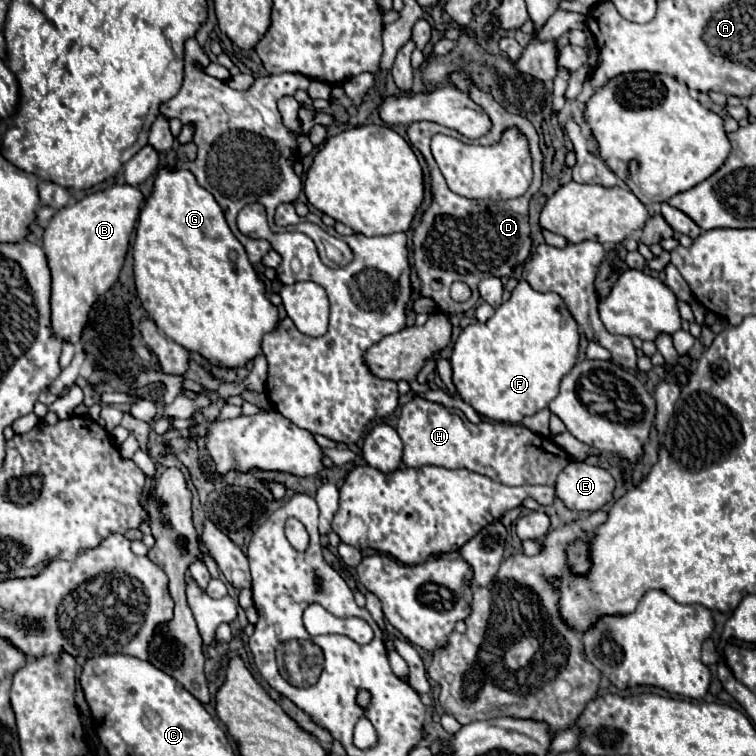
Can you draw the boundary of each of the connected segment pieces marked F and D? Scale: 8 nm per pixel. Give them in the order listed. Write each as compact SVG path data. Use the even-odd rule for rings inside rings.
M521 280L511 292L511 298L503 302L487 322L475 322L459 334L451 354L453 382L459 396L487 420L519 424L525 416L531 416L549 406L549 402L559 392L561 378L575 366L577 356L579 326L561 296L555 292L537 292L525 280Z
M449 76L449 80L459 90L469 92L477 104L487 108L487 114L493 120L493 128L489 130L489 134L485 134L477 140L469 140L469 138L461 136L459 132L445 128L445 126L439 126L439 124L433 124L433 122L413 122L407 130L407 134L409 134L411 144L421 150L421 154L425 156L425 160L429 164L431 192L433 192L433 202L431 202L429 210L423 214L421 224L413 232L413 246L415 246L413 258L415 258L417 274L423 282L421 294L433 298L439 304L441 312L455 314L455 312L467 312L469 308L477 306L477 302L479 302L479 292L477 292L479 280L483 280L487 276L497 276L497 278L511 276L515 266L523 264L529 258L529 254L531 254L531 228L529 228L527 206L529 206L531 196L541 188L541 160L543 160L543 156L539 150L539 136L527 118L505 112L505 108L501 108L487 92L473 88L473 84L469 84L469 80L461 80L461 76ZM507 128L517 128L517 132L529 140L529 152L531 152L535 166L533 166L533 180L531 180L531 186L527 188L527 192L519 198L505 200L505 202L469 200L469 198L463 198L463 196L451 192L439 166L437 166L437 162L433 160L431 150L429 150L431 136L441 132L441 134L449 134L453 138L459 138L465 144L497 144ZM455 280L469 284L473 296L467 302L459 304L449 296L449 286Z

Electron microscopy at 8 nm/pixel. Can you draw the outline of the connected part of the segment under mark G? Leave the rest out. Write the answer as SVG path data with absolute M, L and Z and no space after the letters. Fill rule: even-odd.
M161 168L151 196L139 214L135 242L135 286L151 320L171 340L189 352L201 354L215 366L243 368L261 352L261 340L279 324L279 312L265 294L265 284L251 266L243 244L231 234L225 216L213 196L201 188L189 170Z

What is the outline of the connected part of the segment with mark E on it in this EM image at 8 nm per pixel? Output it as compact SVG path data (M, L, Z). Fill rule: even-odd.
M569 462L557 478L557 498L579 512L595 512L609 504L613 490L615 478L607 470L585 462Z

